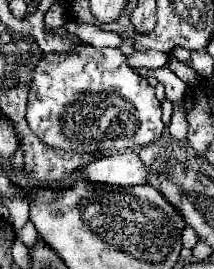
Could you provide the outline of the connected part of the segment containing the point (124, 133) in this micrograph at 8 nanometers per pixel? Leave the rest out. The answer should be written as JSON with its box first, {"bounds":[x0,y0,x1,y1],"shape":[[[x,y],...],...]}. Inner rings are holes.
{"bounds":[27,44,165,156],"shape":[[[77,44],[77,52],[69,52],[69,56],[49,54],[37,62],[29,88],[27,124],[47,146],[99,156],[103,152],[147,146],[155,142],[165,128],[161,122],[161,102],[147,78],[127,64],[127,56],[119,48],[97,48],[91,44]]]}

